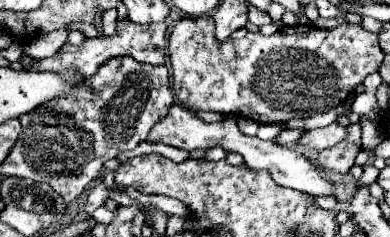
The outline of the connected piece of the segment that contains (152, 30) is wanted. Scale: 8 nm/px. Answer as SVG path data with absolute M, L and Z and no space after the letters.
M127 16L117 20L117 28L113 36L95 36L95 38L85 38L83 44L73 46L73 44L65 44L61 48L61 56L55 54L51 58L43 58L43 60L33 60L29 56L21 58L21 64L25 70L29 70L31 62L37 62L37 70L41 72L59 72L59 68L81 68L81 72L85 72L85 76L93 76L101 64L105 64L107 60L115 58L115 56L133 56L135 60L147 62L147 64L165 64L165 52L167 52L167 40L165 40L165 30L167 24L159 22L159 24L133 24Z

